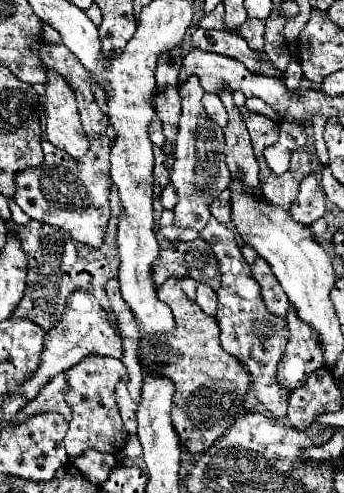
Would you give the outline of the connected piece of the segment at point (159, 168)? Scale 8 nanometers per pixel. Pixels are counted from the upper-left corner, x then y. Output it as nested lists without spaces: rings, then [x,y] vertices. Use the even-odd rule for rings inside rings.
[[[154,146],[153,147],[155,164],[154,164],[154,185],[153,189],[155,189],[155,235],[159,235],[159,215],[161,215],[161,211],[163,211],[163,205],[161,205],[161,201],[159,201],[159,195],[161,195],[161,191],[169,185],[169,167],[165,165],[165,157],[163,157],[163,151],[161,151],[161,147]]]

